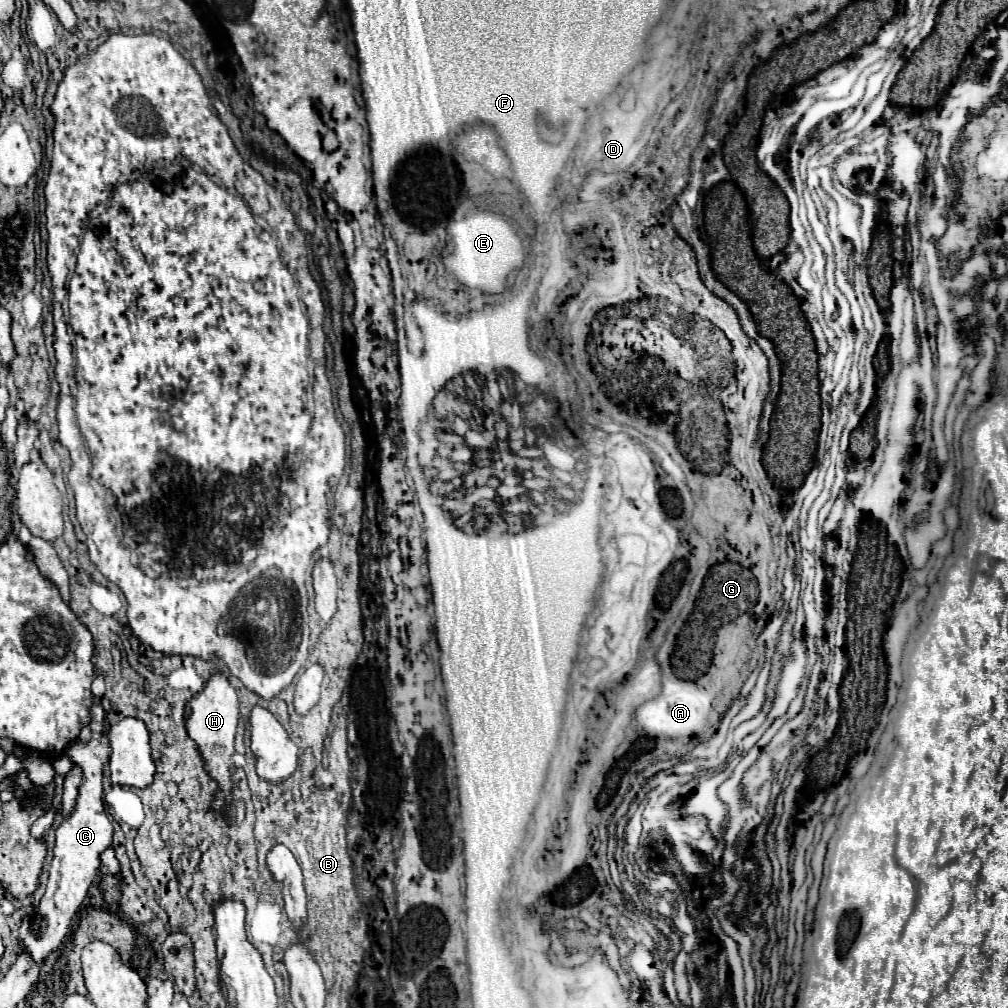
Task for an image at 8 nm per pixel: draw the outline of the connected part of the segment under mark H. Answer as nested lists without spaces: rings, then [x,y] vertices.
[[[213,675],[203,691],[199,695],[195,695],[187,707],[187,733],[189,737],[197,743],[199,753],[205,761],[205,771],[207,775],[217,783],[217,791],[213,795],[211,801],[211,811],[221,813],[221,817],[231,823],[231,813],[229,813],[229,805],[231,805],[231,757],[235,753],[233,747],[233,739],[235,739],[235,729],[237,729],[237,721],[239,721],[239,701],[237,701],[237,693],[231,687],[231,683],[225,679],[225,675]]]

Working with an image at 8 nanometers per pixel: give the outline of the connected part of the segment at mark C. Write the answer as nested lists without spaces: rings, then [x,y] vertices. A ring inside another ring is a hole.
[[[105,735],[101,737],[101,741],[91,739],[87,745],[77,739],[67,749],[67,755],[83,769],[83,783],[79,787],[75,811],[55,831],[55,847],[49,863],[45,895],[41,903],[35,907],[35,911],[23,917],[17,939],[19,941],[17,955],[27,953],[35,963],[43,963],[53,951],[61,947],[63,939],[69,935],[71,919],[81,907],[83,899],[87,897],[87,891],[97,875],[99,855],[111,845],[113,827],[103,807],[103,783],[101,783],[101,767],[103,761],[109,759],[109,753],[111,753],[109,739]]]

